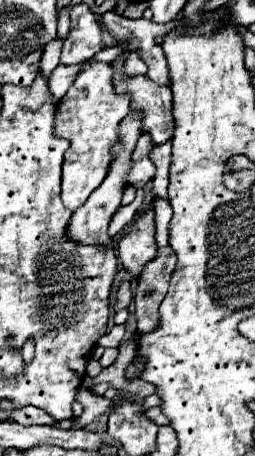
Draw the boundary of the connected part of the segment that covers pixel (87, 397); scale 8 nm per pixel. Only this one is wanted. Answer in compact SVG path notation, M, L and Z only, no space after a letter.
M83 386L77 388L77 402L83 406L83 414L79 416L77 426L73 426L73 428L83 428L83 426L91 424L97 416L105 414L105 412L111 410L113 404L115 404L115 400L109 400L109 398L105 398L105 396L97 396L97 394L85 390Z

